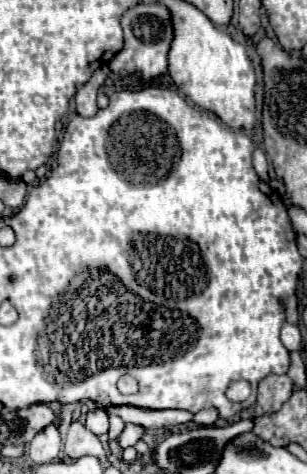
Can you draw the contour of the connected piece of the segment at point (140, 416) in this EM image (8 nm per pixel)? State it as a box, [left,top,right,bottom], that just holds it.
[105,406,193,430]

